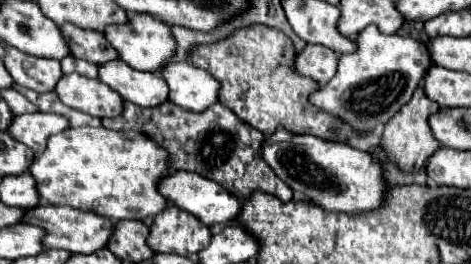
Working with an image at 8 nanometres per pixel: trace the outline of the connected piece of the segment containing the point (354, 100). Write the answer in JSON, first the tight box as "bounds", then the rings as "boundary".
{"bounds":[309,25,431,131],"boundary":[[[369,25],[359,33],[357,45],[359,51],[341,55],[337,75],[331,83],[311,95],[309,101],[319,109],[341,117],[357,131],[373,131],[379,123],[387,123],[411,99],[431,67],[431,59],[423,43],[411,37],[385,35],[375,25]]]}

